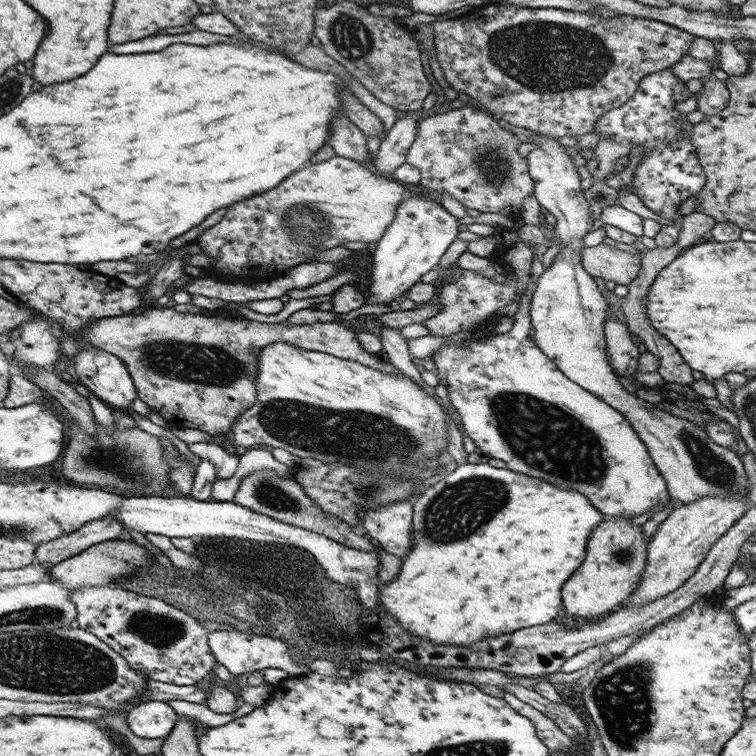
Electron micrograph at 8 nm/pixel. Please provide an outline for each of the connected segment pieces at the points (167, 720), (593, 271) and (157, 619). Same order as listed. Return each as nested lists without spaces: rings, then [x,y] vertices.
[[[143,702],[127,713],[132,733],[145,739],[168,737],[179,722],[179,716],[166,702]]]
[[[598,244],[579,250],[580,265],[593,277],[614,281],[616,285],[629,286],[640,272],[641,257]]]
[[[108,585],[80,587],[70,593],[70,598],[78,610],[76,625],[104,641],[149,680],[196,685],[215,668],[217,660],[207,641],[208,631],[181,609],[158,598]]]

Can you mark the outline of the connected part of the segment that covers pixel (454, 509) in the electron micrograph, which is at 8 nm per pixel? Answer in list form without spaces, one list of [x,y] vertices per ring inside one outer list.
[[[382,324],[380,338],[390,364],[412,377],[444,409],[448,421],[448,452],[458,462],[456,469],[436,484],[423,488],[413,501],[412,549],[402,560],[398,577],[379,588],[378,602],[410,634],[434,644],[474,644],[498,634],[510,634],[530,626],[550,623],[562,610],[562,587],[586,557],[588,534],[606,521],[606,516],[574,490],[558,490],[536,478],[508,468],[467,461],[462,434],[442,400],[432,392],[410,358],[407,340],[400,329]]]

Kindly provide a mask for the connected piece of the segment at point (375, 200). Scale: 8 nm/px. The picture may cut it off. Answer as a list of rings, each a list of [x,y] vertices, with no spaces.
[[[335,154],[325,161],[304,166],[282,180],[280,186],[230,206],[218,224],[208,228],[196,239],[196,245],[204,249],[202,254],[215,260],[215,264],[204,268],[209,273],[206,279],[224,281],[224,274],[248,277],[281,275],[300,263],[313,262],[313,254],[340,247],[344,241],[362,241],[374,245],[393,222],[398,203],[406,197],[412,197],[411,192],[410,195],[406,193],[396,180],[377,174],[372,168],[350,158]]]

